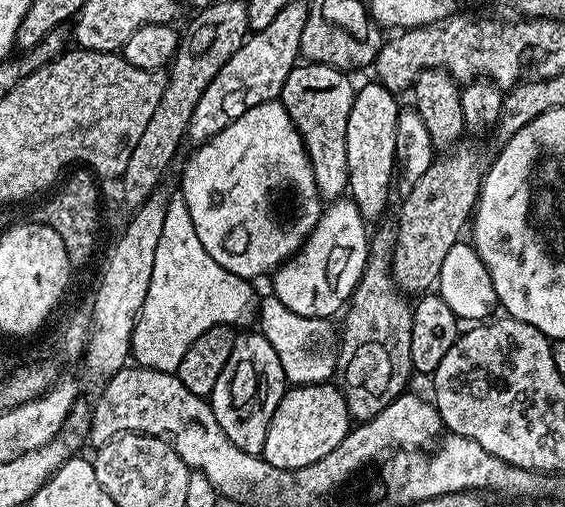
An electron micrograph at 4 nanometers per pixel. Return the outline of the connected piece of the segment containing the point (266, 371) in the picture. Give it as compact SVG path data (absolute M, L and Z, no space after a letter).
M250 332L254 333L247 337L239 336L235 340L232 355L224 371L220 371L220 379L216 379L216 387L210 392L208 400L224 435L228 435L228 439L236 443L240 451L258 455L264 447L272 415L286 394L288 382L280 359L268 339L261 332Z

